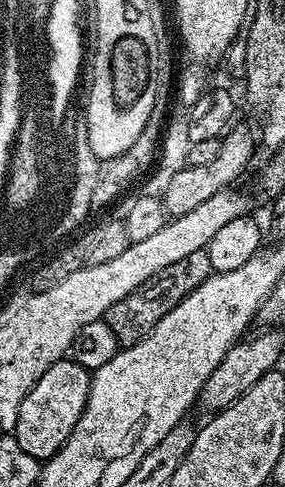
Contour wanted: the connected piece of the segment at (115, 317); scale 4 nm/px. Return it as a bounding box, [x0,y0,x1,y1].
[105,250,213,347]

